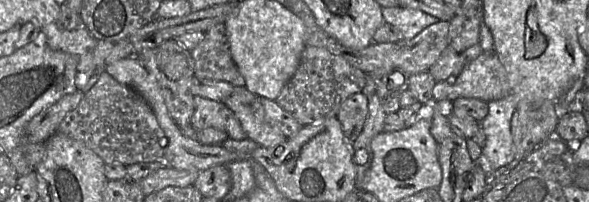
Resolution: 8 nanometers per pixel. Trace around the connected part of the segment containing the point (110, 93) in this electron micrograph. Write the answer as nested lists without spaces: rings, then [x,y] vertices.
[[[101,71],[99,74],[97,82],[85,93],[77,108],[65,116],[57,133],[63,133],[70,138],[82,141],[101,157],[105,164],[120,162],[128,166],[140,162],[154,162],[159,158],[164,158],[168,138],[146,100],[133,88],[116,81],[106,71]]]

